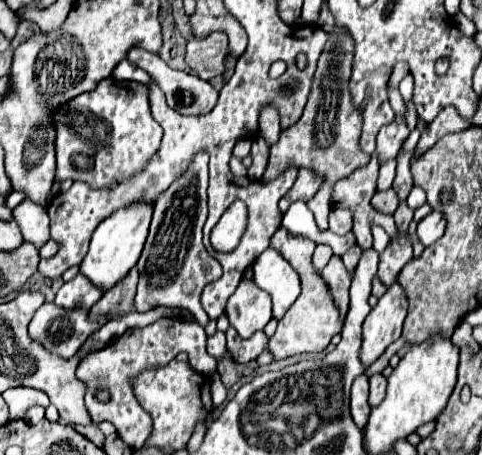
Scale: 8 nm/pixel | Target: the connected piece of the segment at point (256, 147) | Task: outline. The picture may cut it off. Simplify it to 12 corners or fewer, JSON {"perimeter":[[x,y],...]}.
{"perimeter":[[260,135],[252,140],[250,180],[260,180],[268,166],[268,144]]}

